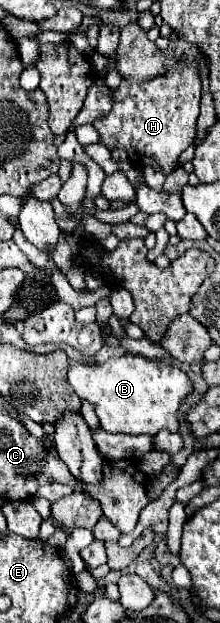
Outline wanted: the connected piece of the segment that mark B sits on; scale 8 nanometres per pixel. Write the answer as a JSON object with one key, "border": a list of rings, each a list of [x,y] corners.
{"border":[[[122,355],[108,359],[100,365],[70,363],[68,383],[88,401],[106,433],[128,433],[128,435],[156,435],[160,429],[178,431],[176,411],[180,401],[192,391],[192,383],[178,367],[156,363],[140,355]]]}

